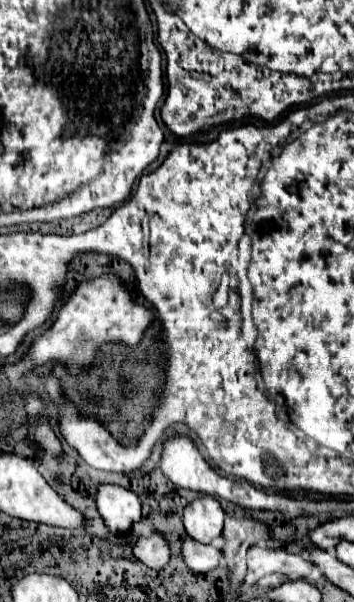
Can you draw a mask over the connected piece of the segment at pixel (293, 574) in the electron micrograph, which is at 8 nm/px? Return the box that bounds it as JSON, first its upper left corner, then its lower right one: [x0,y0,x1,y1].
[246,545,310,585]

